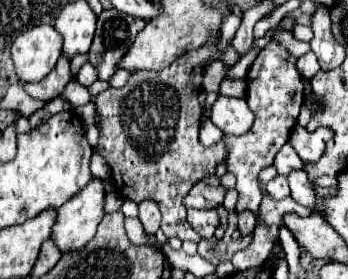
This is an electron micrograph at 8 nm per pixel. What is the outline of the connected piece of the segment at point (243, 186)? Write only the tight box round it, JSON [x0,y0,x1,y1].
[223,42,305,214]

